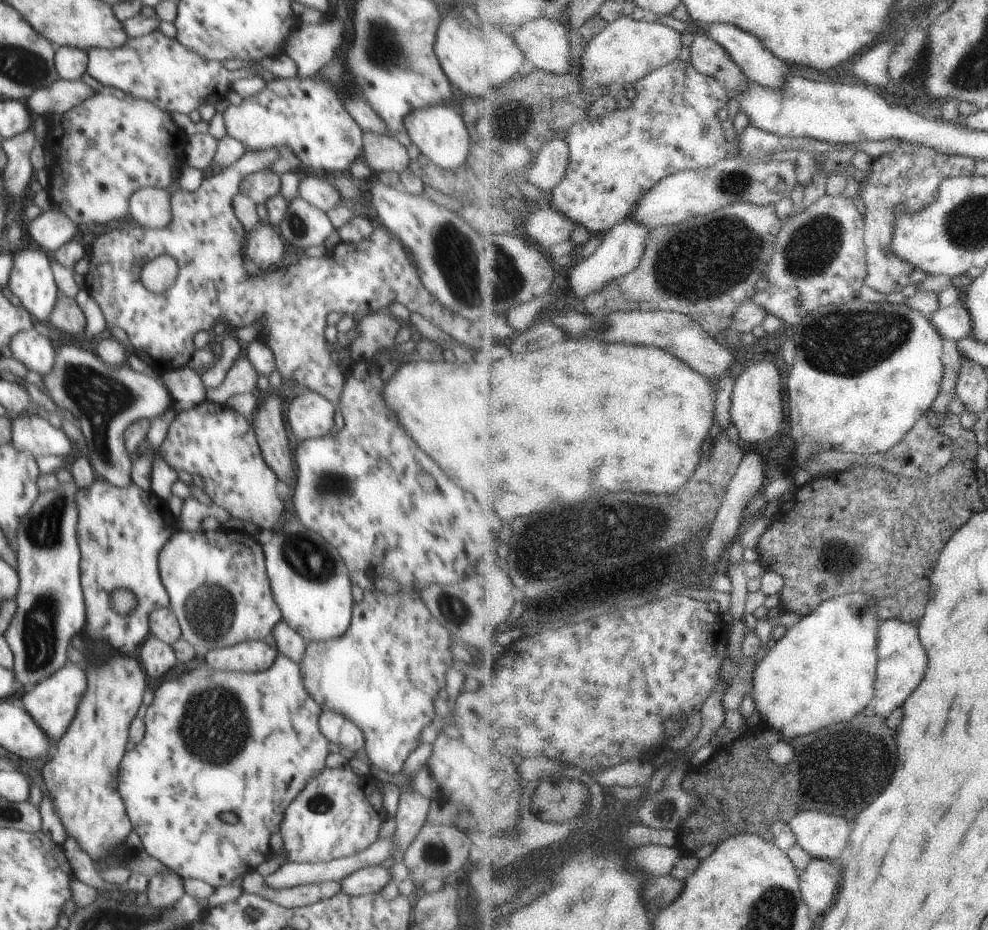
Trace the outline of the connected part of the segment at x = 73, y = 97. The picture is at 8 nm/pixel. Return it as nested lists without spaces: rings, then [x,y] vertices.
[[[57,79],[54,84],[40,88],[25,101],[25,107],[38,116],[57,116],[68,112],[83,100],[94,96],[94,88],[82,79],[69,81]]]

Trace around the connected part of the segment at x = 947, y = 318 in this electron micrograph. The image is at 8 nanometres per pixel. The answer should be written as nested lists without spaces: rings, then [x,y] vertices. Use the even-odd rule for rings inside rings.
[[[960,296],[959,299],[942,309],[933,312],[932,321],[934,328],[941,333],[942,340],[962,340],[972,334],[972,316],[965,307],[966,297]]]

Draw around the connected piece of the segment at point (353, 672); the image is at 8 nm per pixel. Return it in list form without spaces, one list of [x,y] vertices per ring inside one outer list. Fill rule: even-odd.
[[[363,590],[363,598],[360,602],[354,602],[352,610],[352,622],[346,629],[346,632],[338,638],[332,638],[326,642],[309,641],[306,646],[306,652],[302,656],[299,665],[302,673],[302,684],[306,688],[306,692],[314,697],[318,702],[318,706],[323,712],[336,712],[336,714],[343,714],[346,720],[352,720],[364,734],[364,746],[368,758],[374,765],[388,774],[398,774],[403,769],[406,758],[410,756],[420,745],[420,736],[422,730],[433,722],[436,712],[434,711],[434,701],[438,695],[446,693],[455,685],[457,685],[465,676],[470,665],[468,659],[460,651],[456,656],[452,656],[454,652],[450,652],[450,647],[454,638],[446,632],[438,620],[432,620],[432,614],[428,612],[428,608],[424,606],[424,602],[420,600],[420,596],[414,596],[414,592],[396,592],[396,594],[384,594],[384,592],[372,592],[372,590]]]

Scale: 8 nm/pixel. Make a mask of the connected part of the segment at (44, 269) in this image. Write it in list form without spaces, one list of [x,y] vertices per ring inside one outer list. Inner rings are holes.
[[[20,249],[13,253],[12,258],[14,268],[7,286],[35,321],[48,324],[60,293],[50,260],[43,249]]]

